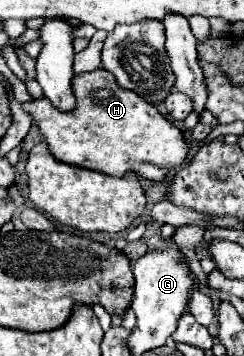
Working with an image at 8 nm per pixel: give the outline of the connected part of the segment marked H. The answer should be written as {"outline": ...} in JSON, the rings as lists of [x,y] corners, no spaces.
{"outline":[[[96,68],[92,72],[74,74],[72,92],[76,104],[70,112],[60,112],[44,96],[22,104],[56,160],[110,176],[124,176],[132,170],[152,182],[162,182],[184,162],[188,144],[182,132],[168,122],[154,104],[142,100],[132,90],[118,88],[108,70]]]}

